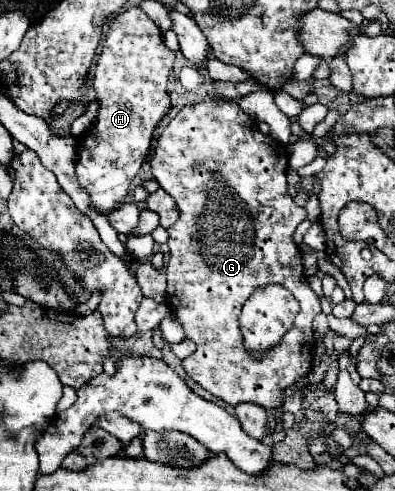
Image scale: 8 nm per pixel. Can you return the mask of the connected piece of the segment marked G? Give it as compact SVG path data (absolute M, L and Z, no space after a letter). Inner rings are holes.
M221 96L205 98L197 106L185 106L165 126L151 154L151 172L155 180L175 198L179 208L179 220L169 228L167 246L171 258L165 264L165 302L179 316L187 338L197 344L195 354L183 360L183 368L197 384L231 406L255 402L265 410L275 410L283 404L283 390L311 370L311 352L315 346L311 320L321 312L321 306L303 274L301 252L293 244L293 232L307 218L307 212L297 206L287 192L287 166L287 150L271 136L261 134L257 122L239 110L235 102ZM265 284L281 284L291 290L301 304L301 312L281 344L255 360L243 348L239 312L251 292Z

